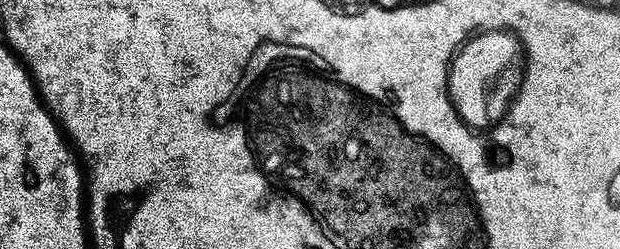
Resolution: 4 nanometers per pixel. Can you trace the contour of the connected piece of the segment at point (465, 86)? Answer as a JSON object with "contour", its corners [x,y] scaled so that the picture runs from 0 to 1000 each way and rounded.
{"contour":[[[784,116],[758,149],[723,269],[723,386],[742,482],[763,522],[789,522],[806,494],[837,369],[847,285],[847,197],[829,133],[816,116]]]}

